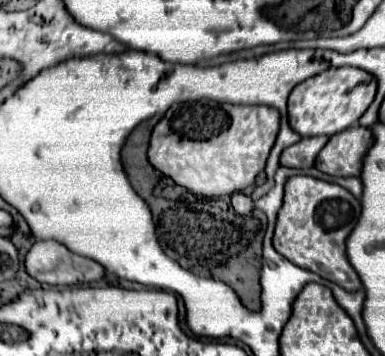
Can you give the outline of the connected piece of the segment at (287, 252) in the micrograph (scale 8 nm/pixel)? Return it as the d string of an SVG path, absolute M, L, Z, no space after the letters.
M306 175L290 177L284 187L284 205L278 211L274 247L298 267L314 271L346 291L358 291L362 289L362 281L346 257L346 239L356 227L360 213L360 199L348 189Z

